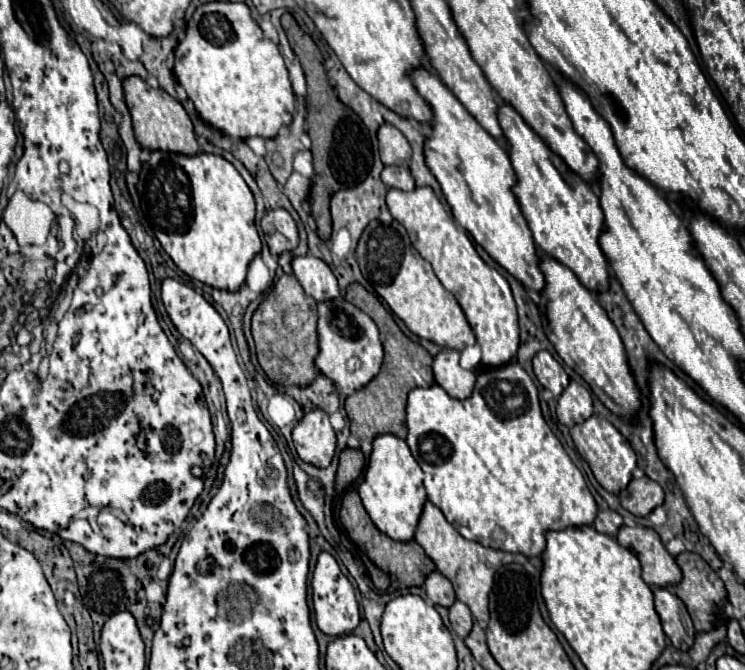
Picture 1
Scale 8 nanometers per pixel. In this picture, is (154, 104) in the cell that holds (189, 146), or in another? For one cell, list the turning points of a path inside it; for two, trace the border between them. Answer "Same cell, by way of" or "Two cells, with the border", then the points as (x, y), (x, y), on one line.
Same cell, by way of (163, 107)

